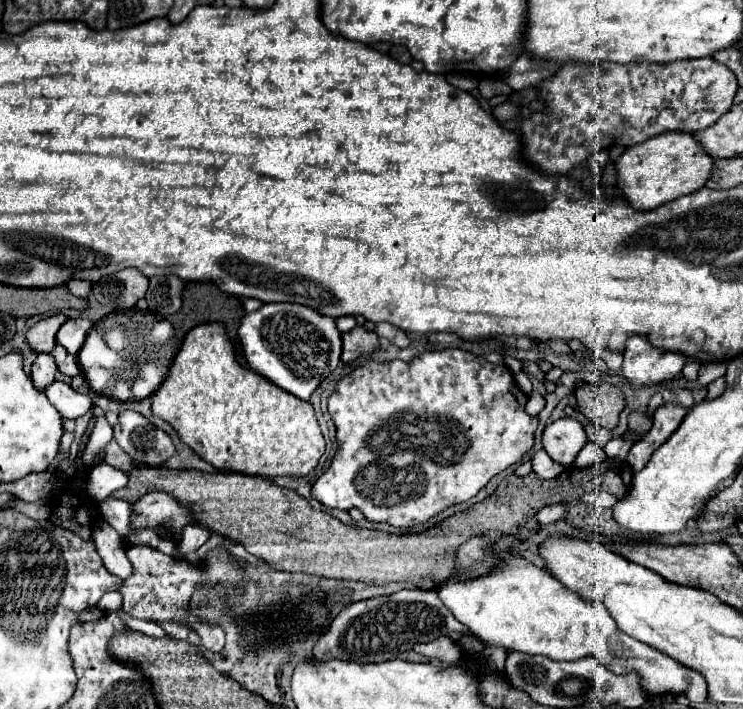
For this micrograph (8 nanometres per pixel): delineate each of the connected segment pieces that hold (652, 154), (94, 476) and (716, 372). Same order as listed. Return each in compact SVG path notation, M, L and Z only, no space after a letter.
M663 133L661 137L653 137L649 141L643 141L641 145L633 145L633 147L625 149L625 153L615 161L617 179L619 179L617 189L621 191L625 201L629 201L629 205L633 205L633 209L649 211L649 209L655 209L663 203L675 201L677 197L683 197L685 193L693 193L693 191L701 189L709 177L711 165L713 165L713 157L709 157L701 149L701 145L697 145L693 135L689 135L689 133Z
M104 461L94 467L87 476L87 491L95 501L103 501L113 491L125 487L129 481L127 473L106 464Z
M707 363L707 365L701 365L701 369L699 369L699 377L697 377L697 383L705 387L705 385L709 385L711 381L723 377L723 375L725 375L725 369L727 369L725 363Z

